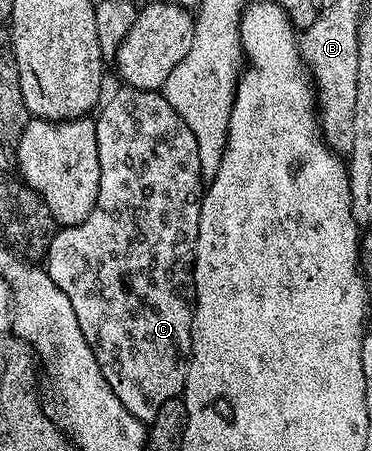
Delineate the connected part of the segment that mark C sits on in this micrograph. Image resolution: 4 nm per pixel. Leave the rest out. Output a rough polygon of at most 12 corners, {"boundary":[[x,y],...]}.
{"boundary":[[158,91],[94,119],[52,281],[132,417],[186,389],[204,180]]}

